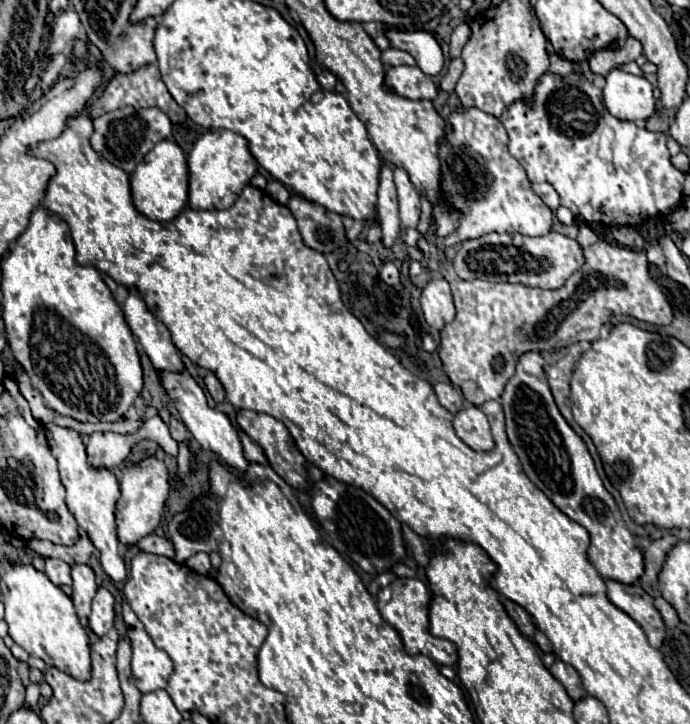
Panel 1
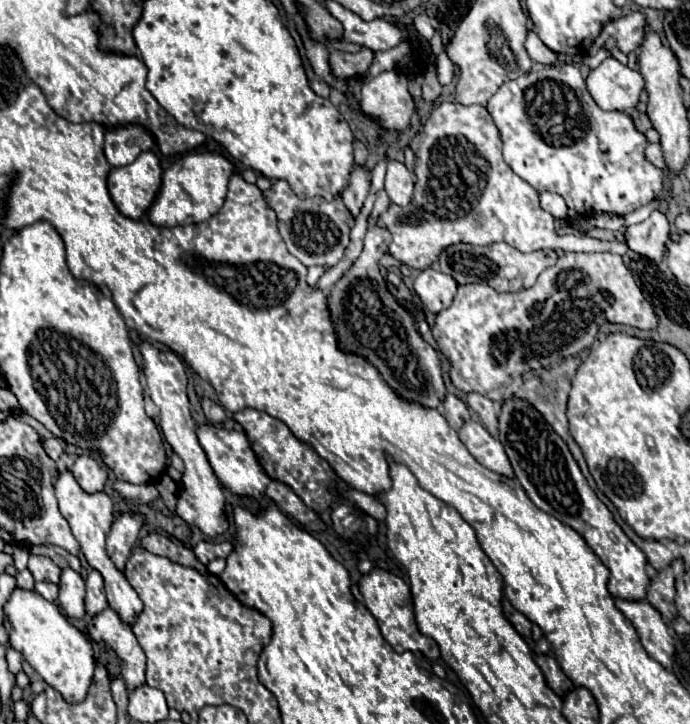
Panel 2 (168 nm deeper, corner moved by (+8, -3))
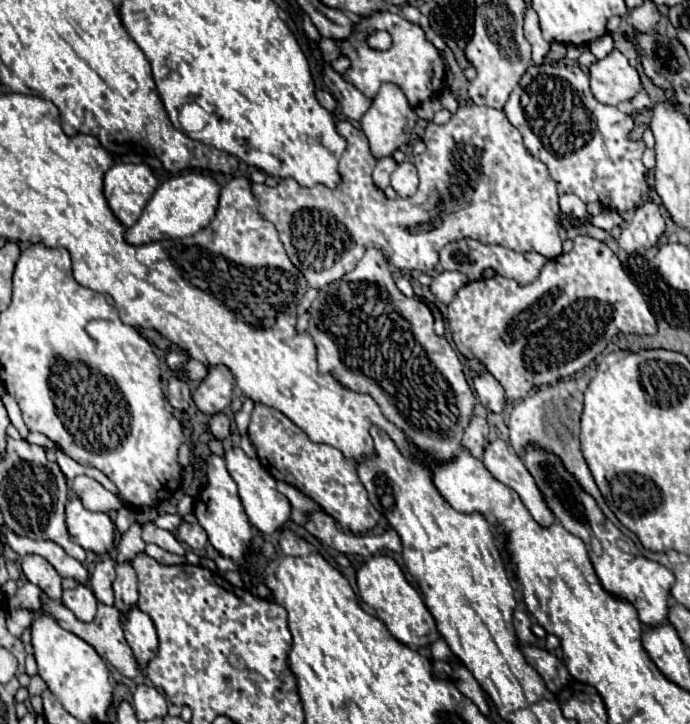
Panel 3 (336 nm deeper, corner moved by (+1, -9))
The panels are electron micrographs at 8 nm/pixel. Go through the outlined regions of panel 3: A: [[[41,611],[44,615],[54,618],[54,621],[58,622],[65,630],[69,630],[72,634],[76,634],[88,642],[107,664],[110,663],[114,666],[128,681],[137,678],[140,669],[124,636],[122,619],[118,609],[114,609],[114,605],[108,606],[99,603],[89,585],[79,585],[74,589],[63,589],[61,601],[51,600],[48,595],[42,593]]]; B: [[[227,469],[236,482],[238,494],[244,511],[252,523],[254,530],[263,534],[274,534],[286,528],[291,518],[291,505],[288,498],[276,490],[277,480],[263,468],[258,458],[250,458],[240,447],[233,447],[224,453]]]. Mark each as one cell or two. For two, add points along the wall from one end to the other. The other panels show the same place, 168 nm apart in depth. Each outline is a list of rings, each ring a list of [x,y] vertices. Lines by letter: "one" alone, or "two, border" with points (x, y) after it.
A: two, border (61, 600), (80, 620), (87, 622), (94, 617), (98, 602)
B: one

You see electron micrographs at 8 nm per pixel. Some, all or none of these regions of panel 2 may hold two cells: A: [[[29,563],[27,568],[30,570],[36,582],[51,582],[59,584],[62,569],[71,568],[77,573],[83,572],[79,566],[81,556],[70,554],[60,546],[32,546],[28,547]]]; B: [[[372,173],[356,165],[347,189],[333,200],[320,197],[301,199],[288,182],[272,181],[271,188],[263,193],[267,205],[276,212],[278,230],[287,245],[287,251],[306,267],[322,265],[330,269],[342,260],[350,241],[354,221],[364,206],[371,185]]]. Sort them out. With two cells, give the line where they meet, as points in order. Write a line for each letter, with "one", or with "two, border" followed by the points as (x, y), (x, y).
A: two, border (29, 555), (48, 556), (61, 569)
B: two, border (340, 194), (343, 205), (354, 220)

